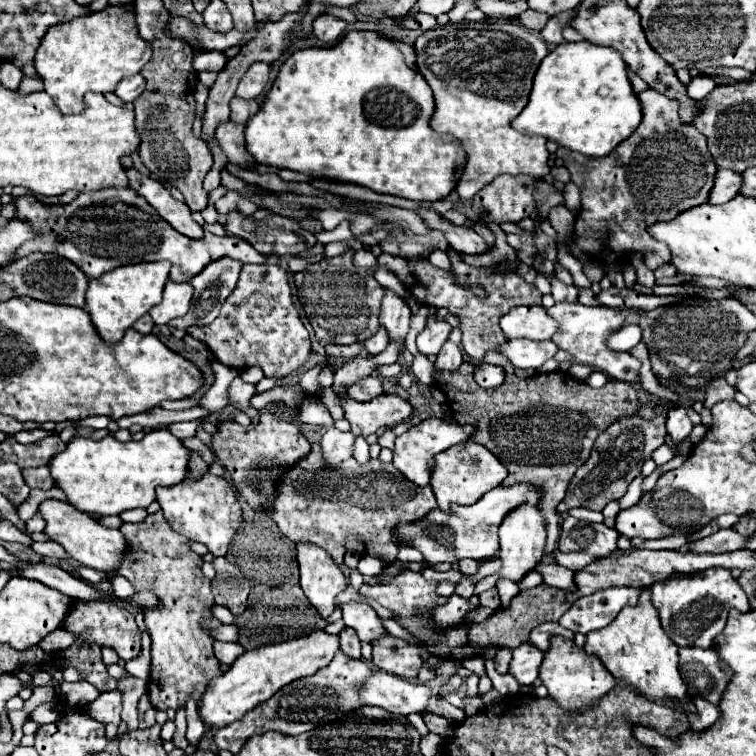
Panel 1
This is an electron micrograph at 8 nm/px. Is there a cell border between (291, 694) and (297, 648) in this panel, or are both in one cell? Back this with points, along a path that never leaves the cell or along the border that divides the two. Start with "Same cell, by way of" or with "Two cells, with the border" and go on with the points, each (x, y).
Two cells, with the border (265, 701), (268, 701), (274, 693), (280, 692), (280, 689), (283, 689), (286, 685), (306, 677), (311, 677), (323, 668)

